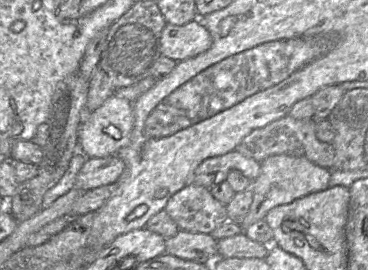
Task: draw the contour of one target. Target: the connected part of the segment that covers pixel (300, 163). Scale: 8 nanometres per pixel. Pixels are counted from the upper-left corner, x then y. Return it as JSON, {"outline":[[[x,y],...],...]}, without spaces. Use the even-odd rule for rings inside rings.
{"outline":[[[280,154],[266,158],[260,163],[260,174],[252,183],[252,204],[240,226],[245,231],[253,223],[264,219],[274,207],[326,190],[329,187],[331,173],[331,169],[318,166],[305,157]]]}

